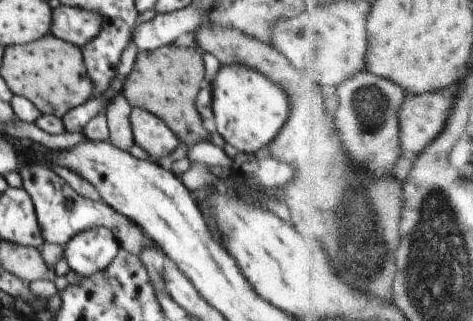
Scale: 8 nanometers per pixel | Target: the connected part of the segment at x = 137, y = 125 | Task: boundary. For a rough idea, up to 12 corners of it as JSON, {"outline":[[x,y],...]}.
{"outline":[[132,108],[135,143],[154,159],[181,142],[159,117]]}

